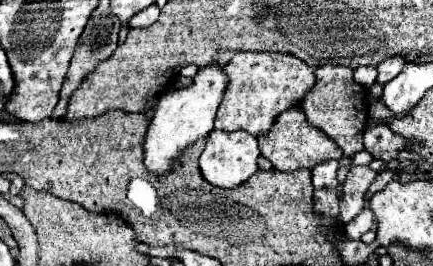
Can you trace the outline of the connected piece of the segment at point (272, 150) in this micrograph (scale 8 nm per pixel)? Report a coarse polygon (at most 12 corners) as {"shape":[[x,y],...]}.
{"shape":[[300,106],[258,136],[282,172],[340,160],[342,150],[308,124]]}

